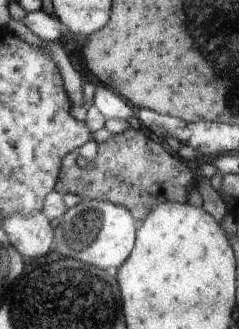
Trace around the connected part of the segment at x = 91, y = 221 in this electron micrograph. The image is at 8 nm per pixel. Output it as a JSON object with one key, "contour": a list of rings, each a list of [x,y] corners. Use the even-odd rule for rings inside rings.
{"contour":[[[84,199],[69,208],[54,227],[54,249],[62,256],[98,266],[118,268],[136,246],[139,222],[125,206],[107,200]]]}

